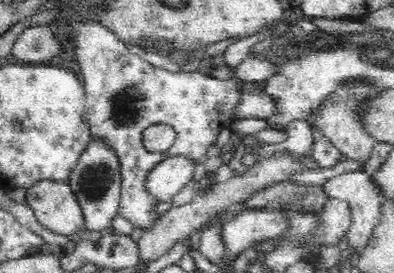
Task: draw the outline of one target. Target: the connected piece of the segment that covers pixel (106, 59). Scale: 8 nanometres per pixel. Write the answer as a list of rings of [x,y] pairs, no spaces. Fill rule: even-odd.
[[[66,18],[66,20],[64,20],[64,25],[65,25],[65,28],[67,28],[67,33],[69,34],[71,40],[74,42],[74,53],[75,53],[74,57],[76,60],[78,60],[77,62],[80,65],[80,69],[82,71],[82,77],[84,77],[84,87],[83,88],[85,89],[85,94],[86,94],[86,96],[85,96],[86,115],[87,115],[87,120],[90,122],[91,136],[93,136],[95,139],[99,139],[99,142],[106,142],[107,146],[110,146],[111,150],[114,150],[115,154],[118,155],[118,160],[119,160],[119,164],[121,167],[121,175],[123,176],[122,186],[121,186],[121,199],[119,200],[119,214],[121,216],[123,216],[124,218],[126,218],[126,220],[130,220],[130,222],[132,222],[132,224],[139,226],[140,229],[145,231],[146,228],[152,227],[158,218],[158,216],[156,215],[156,212],[154,212],[154,206],[156,206],[156,204],[158,204],[158,201],[153,196],[153,194],[150,194],[145,190],[145,183],[146,183],[147,176],[149,175],[150,170],[152,170],[152,168],[156,167],[157,164],[161,163],[165,158],[175,157],[175,156],[185,156],[188,159],[192,159],[194,161],[194,164],[198,164],[198,162],[200,162],[200,160],[202,160],[202,158],[204,158],[205,154],[207,153],[207,150],[212,146],[212,144],[214,144],[216,142],[216,139],[218,138],[218,134],[220,134],[220,132],[222,132],[223,129],[230,130],[229,127],[236,120],[242,120],[242,119],[236,119],[235,117],[237,116],[236,110],[238,110],[238,103],[240,102],[240,99],[243,96],[243,83],[244,82],[241,82],[240,80],[218,80],[217,78],[211,78],[211,76],[208,74],[202,74],[202,72],[198,72],[198,74],[196,74],[196,72],[192,72],[192,74],[184,74],[184,72],[182,72],[182,74],[178,74],[178,72],[174,72],[174,74],[172,74],[172,72],[168,72],[168,70],[163,70],[163,68],[156,68],[156,66],[152,66],[152,64],[148,64],[148,62],[146,62],[146,60],[142,60],[142,58],[140,58],[140,56],[134,56],[134,54],[130,54],[130,52],[127,48],[128,45],[126,43],[124,43],[123,40],[120,40],[116,36],[116,34],[114,34],[110,29],[106,28],[105,26],[102,26],[99,22],[96,22],[94,19],[83,18],[81,20],[77,20],[77,19]],[[158,124],[168,124],[170,127],[172,127],[172,129],[174,129],[174,131],[176,131],[176,138],[175,138],[174,144],[168,150],[166,150],[166,152],[148,152],[148,150],[146,150],[146,147],[144,147],[144,143],[142,142],[143,132],[144,132],[144,130],[146,130],[146,128],[150,128],[150,126],[155,126]]]

